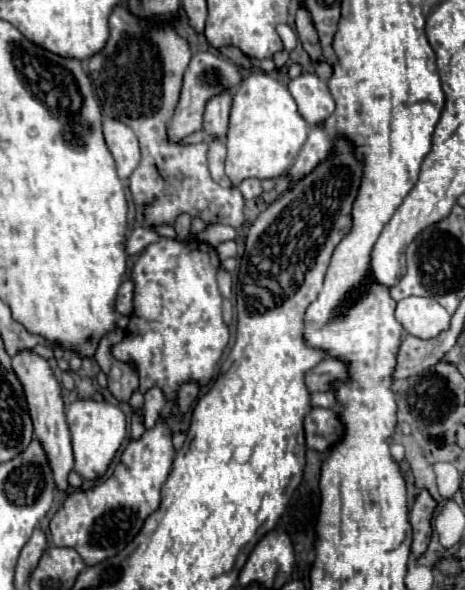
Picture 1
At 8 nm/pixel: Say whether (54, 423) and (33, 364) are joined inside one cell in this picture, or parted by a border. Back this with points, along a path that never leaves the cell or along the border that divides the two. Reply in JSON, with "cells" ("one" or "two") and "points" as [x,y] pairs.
{"cells":"one","points":[[45,410]]}

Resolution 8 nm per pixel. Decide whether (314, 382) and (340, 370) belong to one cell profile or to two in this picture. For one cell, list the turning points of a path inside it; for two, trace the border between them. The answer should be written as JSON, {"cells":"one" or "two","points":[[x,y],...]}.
{"cells":"one","points":[[327,377]]}

